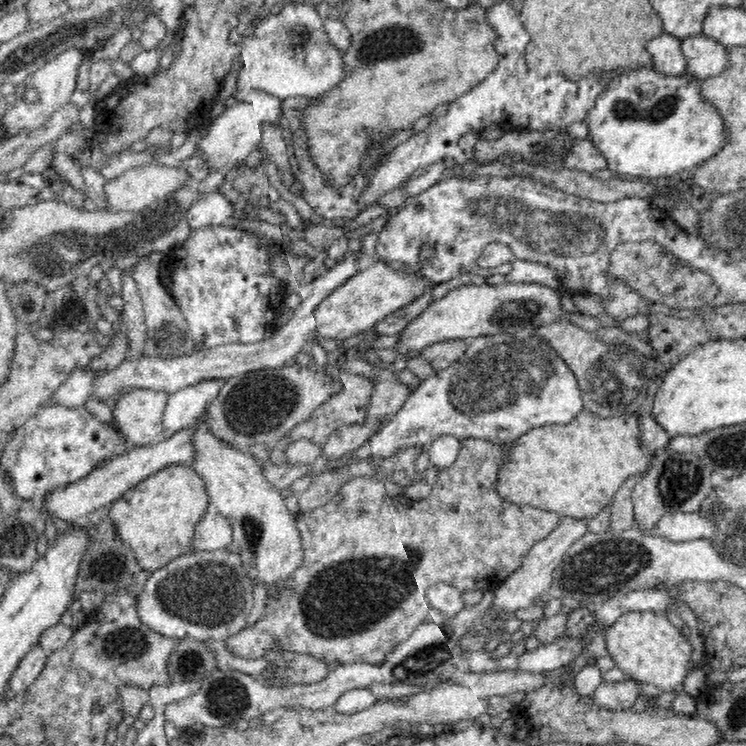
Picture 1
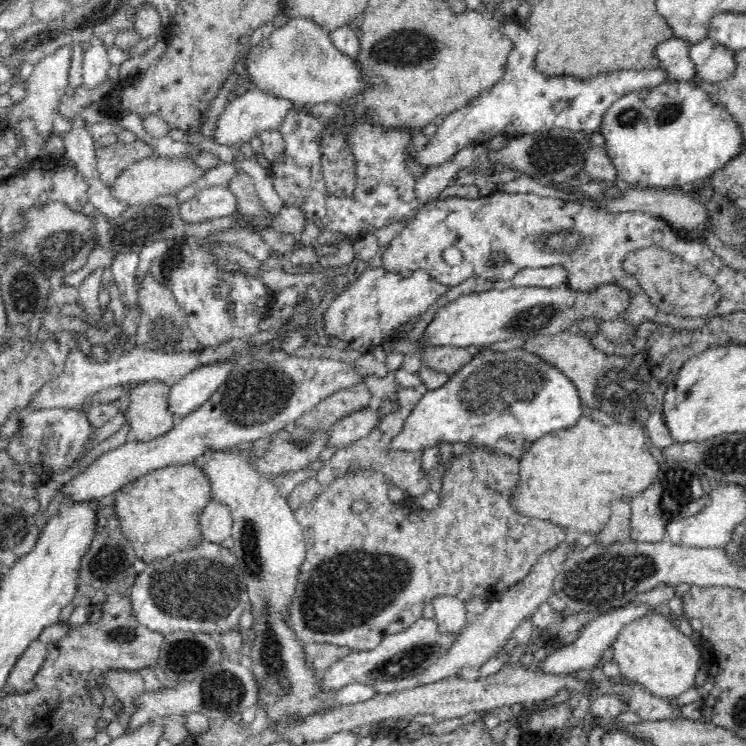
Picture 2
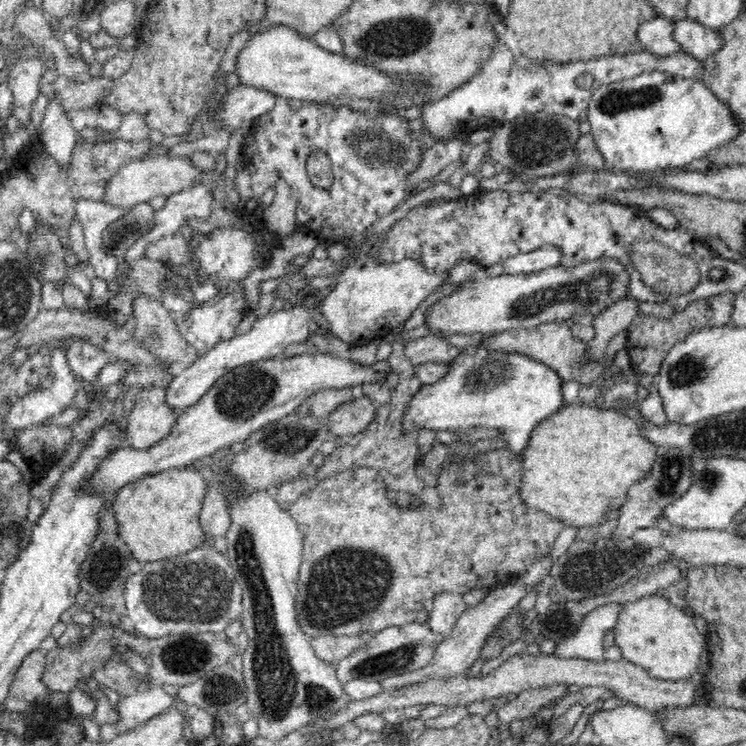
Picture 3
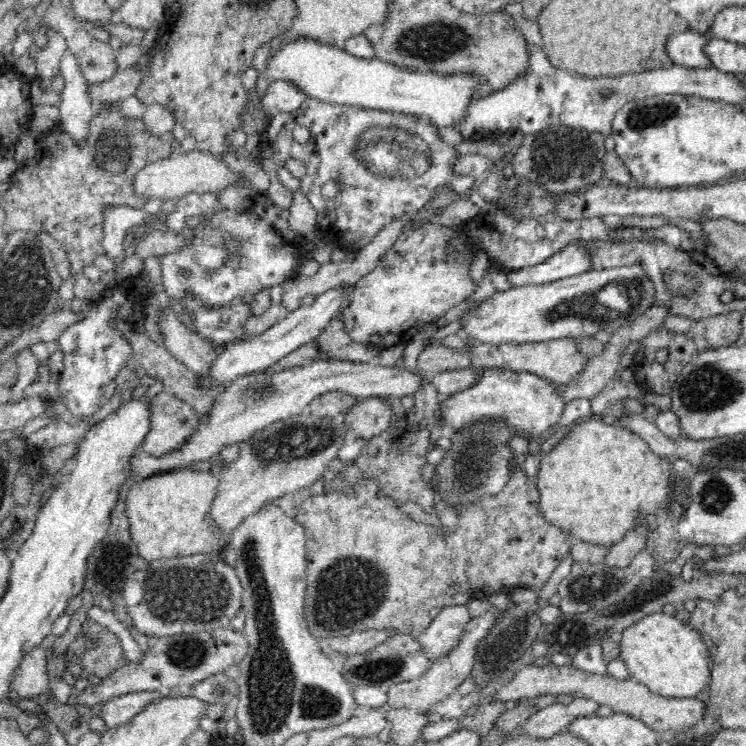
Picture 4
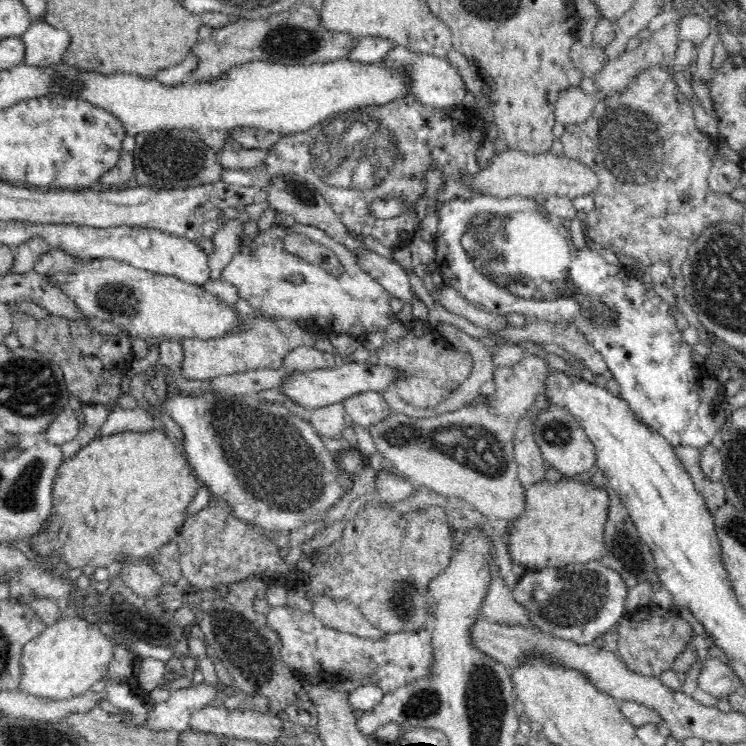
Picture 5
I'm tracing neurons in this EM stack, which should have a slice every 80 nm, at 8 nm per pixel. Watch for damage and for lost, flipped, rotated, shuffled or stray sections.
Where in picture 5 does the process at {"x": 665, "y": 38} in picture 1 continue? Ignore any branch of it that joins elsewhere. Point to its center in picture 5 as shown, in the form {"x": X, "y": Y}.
{"x": 44, "y": 45}

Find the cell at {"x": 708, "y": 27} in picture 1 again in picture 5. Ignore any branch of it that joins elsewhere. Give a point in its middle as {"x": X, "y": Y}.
{"x": 2, "y": 17}

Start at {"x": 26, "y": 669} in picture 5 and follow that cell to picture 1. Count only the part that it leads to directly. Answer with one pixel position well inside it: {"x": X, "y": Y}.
{"x": 644, "y": 646}

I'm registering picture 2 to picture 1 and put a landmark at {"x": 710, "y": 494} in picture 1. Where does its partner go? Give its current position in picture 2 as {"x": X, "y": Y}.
{"x": 713, "y": 501}

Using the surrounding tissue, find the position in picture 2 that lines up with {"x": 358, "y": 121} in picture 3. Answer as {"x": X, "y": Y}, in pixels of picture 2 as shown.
{"x": 379, "y": 127}

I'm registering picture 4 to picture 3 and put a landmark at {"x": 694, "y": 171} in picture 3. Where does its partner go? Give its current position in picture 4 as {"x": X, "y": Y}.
{"x": 713, "y": 189}

